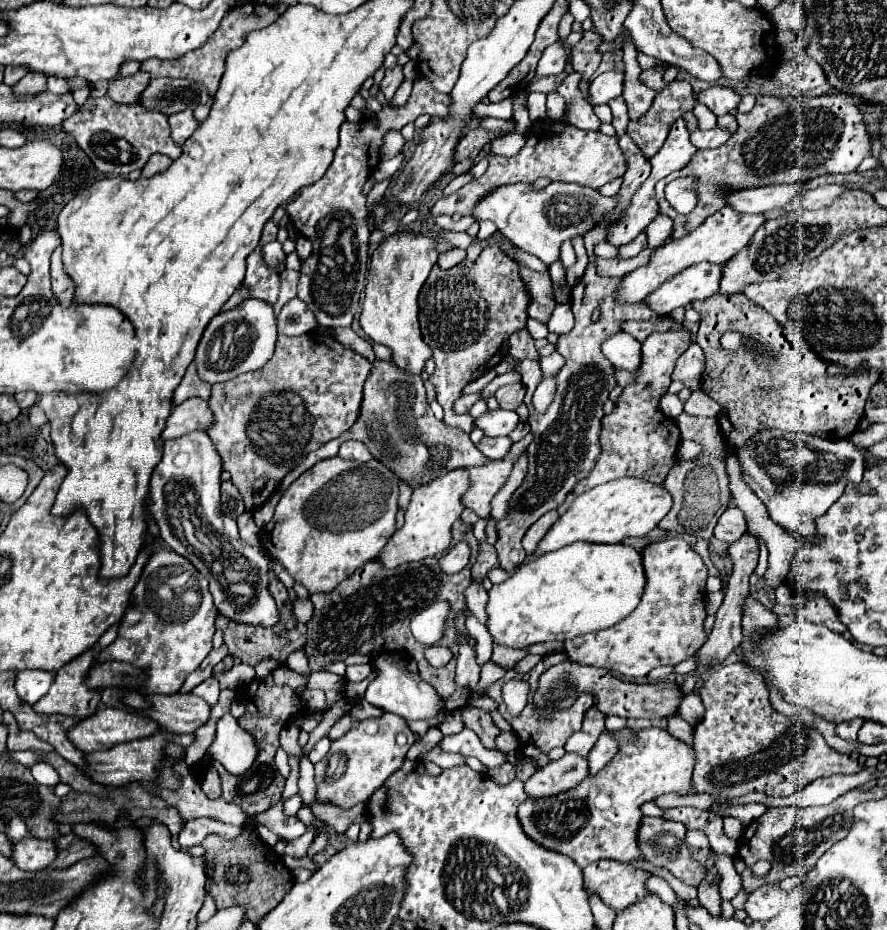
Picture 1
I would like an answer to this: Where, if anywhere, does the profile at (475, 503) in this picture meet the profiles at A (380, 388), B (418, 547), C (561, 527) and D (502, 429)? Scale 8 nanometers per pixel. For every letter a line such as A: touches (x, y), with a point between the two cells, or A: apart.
A: touches (477, 464)
B: touches (465, 489)
C: apart
D: apart

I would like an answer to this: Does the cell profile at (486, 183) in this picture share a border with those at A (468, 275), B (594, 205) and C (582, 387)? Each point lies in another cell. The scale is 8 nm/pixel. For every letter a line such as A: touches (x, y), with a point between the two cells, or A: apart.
A: apart
B: touches (497, 187)
C: touches (624, 155)

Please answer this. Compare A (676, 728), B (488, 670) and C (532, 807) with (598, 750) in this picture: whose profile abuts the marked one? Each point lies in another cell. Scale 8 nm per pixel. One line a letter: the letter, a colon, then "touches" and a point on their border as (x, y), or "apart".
A: apart
B: apart
C: touches (613, 757)

